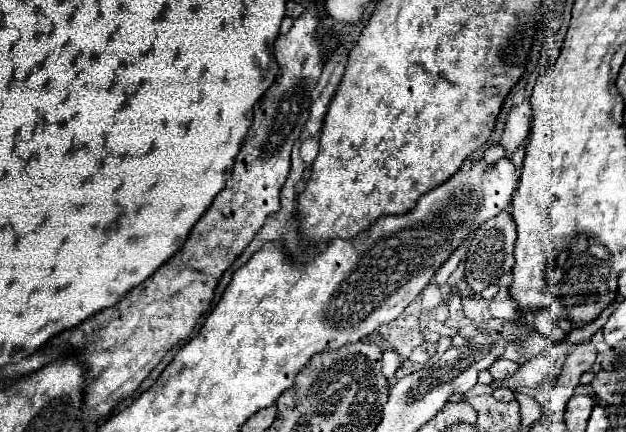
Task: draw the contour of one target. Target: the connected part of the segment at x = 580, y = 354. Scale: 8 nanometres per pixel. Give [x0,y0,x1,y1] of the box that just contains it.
[558,341,596,397]

